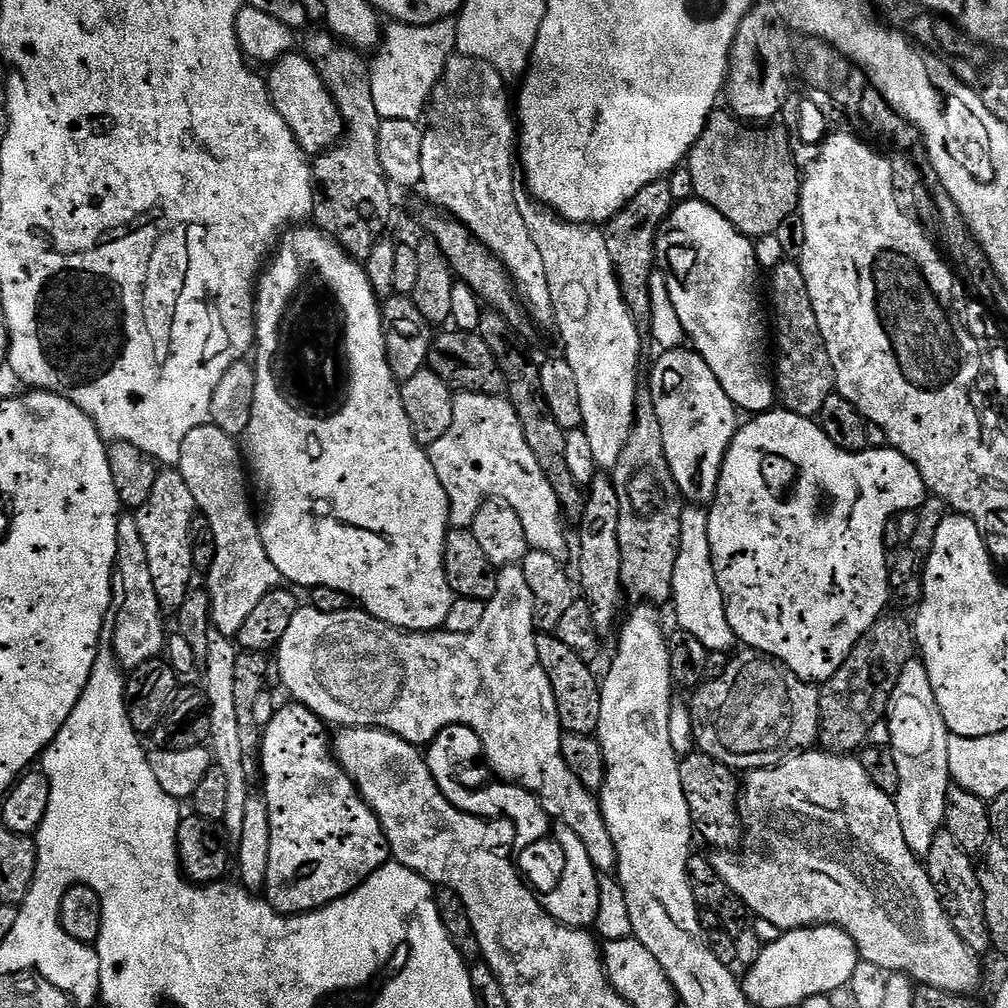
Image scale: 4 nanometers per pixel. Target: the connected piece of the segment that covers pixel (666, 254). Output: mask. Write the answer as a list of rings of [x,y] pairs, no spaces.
[[[695,198],[677,203],[673,207],[672,213],[660,225],[660,232],[656,236],[656,268],[664,273],[666,290],[670,290],[670,300],[674,302],[674,310],[678,310],[678,320],[682,322],[684,327],[684,335],[690,344],[692,340],[691,347],[704,359],[706,366],[710,366],[710,370],[714,370],[714,378],[718,378],[722,390],[726,390],[730,402],[735,404],[741,413],[748,412],[744,414],[767,412],[778,400],[778,393],[773,377],[770,375],[769,365],[768,368],[764,365],[764,312],[760,309],[760,296],[756,293],[756,271],[759,270],[760,264],[756,261],[756,248],[752,244],[755,243],[749,237],[743,236],[725,216],[718,214],[718,210],[714,210],[703,200]]]

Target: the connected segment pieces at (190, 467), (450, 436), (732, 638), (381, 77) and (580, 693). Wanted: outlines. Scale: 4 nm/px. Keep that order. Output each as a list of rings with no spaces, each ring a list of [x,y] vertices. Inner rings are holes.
[[[209,422],[186,434],[178,470],[188,477],[196,507],[202,510],[202,516],[204,512],[208,528],[216,539],[216,557],[212,560],[212,569],[206,581],[208,596],[212,600],[211,621],[215,631],[223,636],[239,637],[242,622],[246,622],[254,606],[266,598],[269,590],[282,584],[279,570],[274,562],[270,562],[270,554],[266,554],[258,516],[252,513],[252,504],[248,501],[250,484],[246,479],[246,464],[241,449],[233,437]]]
[[[460,392],[454,399],[454,422],[450,430],[427,449],[434,474],[442,482],[448,499],[448,522],[454,528],[471,528],[474,514],[485,499],[501,500],[522,518],[529,549],[537,548],[561,562],[567,561],[568,536],[564,533],[558,494],[546,482],[538,458],[526,446],[526,434],[514,414],[514,406],[504,396],[487,396],[481,392]]]
[[[688,506],[682,514],[682,538],[678,550],[678,562],[674,566],[670,604],[671,607],[676,607],[676,620],[680,623],[677,625],[683,631],[694,634],[694,638],[698,638],[698,642],[702,642],[702,646],[706,646],[709,652],[731,653],[737,647],[738,641],[726,614],[724,595],[714,574],[707,507]]]
[[[445,18],[443,20],[439,20],[438,22],[434,22],[433,24],[402,24],[399,22],[392,22],[389,23],[389,25],[389,28],[387,25],[387,27],[383,29],[382,39],[374,52],[376,57],[371,57],[370,60],[370,67],[372,70],[372,73],[370,74],[370,91],[374,93],[374,106],[377,108],[381,120],[402,118],[403,120],[419,121],[421,117],[425,115],[426,109],[429,107],[432,99],[432,91],[436,89],[436,84],[442,78],[446,62],[456,52],[456,20],[452,18]]]
[[[555,634],[537,635],[536,645],[538,646],[538,662],[542,662],[542,670],[546,670],[550,678],[550,686],[554,690],[561,729],[574,734],[593,735],[598,726],[598,718],[602,714],[601,681],[592,673],[593,665],[583,661],[566,642],[560,641]]]

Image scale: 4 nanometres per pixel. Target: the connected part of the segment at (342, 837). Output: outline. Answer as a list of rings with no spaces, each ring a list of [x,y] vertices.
[[[288,702],[285,708],[284,705],[277,707],[274,718],[270,718],[270,722],[263,725],[262,728],[259,759],[262,769],[262,781],[264,780],[262,795],[266,806],[270,810],[270,870],[266,870],[264,888],[266,889],[266,899],[271,904],[272,909],[275,912],[283,912],[285,916],[295,916],[302,912],[313,912],[316,908],[323,908],[325,904],[350,894],[367,876],[377,872],[384,864],[389,863],[390,860],[388,839],[382,830],[380,820],[377,818],[375,810],[360,797],[360,792],[356,788],[356,781],[348,775],[347,770],[336,759],[334,744],[330,739],[330,732],[328,736],[327,730],[329,731],[325,721],[314,715],[306,705],[295,702]]]

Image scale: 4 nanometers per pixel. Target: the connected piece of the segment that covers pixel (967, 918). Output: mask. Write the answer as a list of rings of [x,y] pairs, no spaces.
[[[941,830],[934,834],[934,843],[926,857],[926,867],[938,890],[938,898],[952,920],[954,930],[958,930],[962,942],[966,942],[966,946],[970,946],[973,952],[984,954],[984,951],[989,951],[990,948],[986,902],[980,885],[980,873],[977,865],[972,865],[972,860],[973,857],[966,850],[962,850],[962,846],[958,846],[953,835]]]

